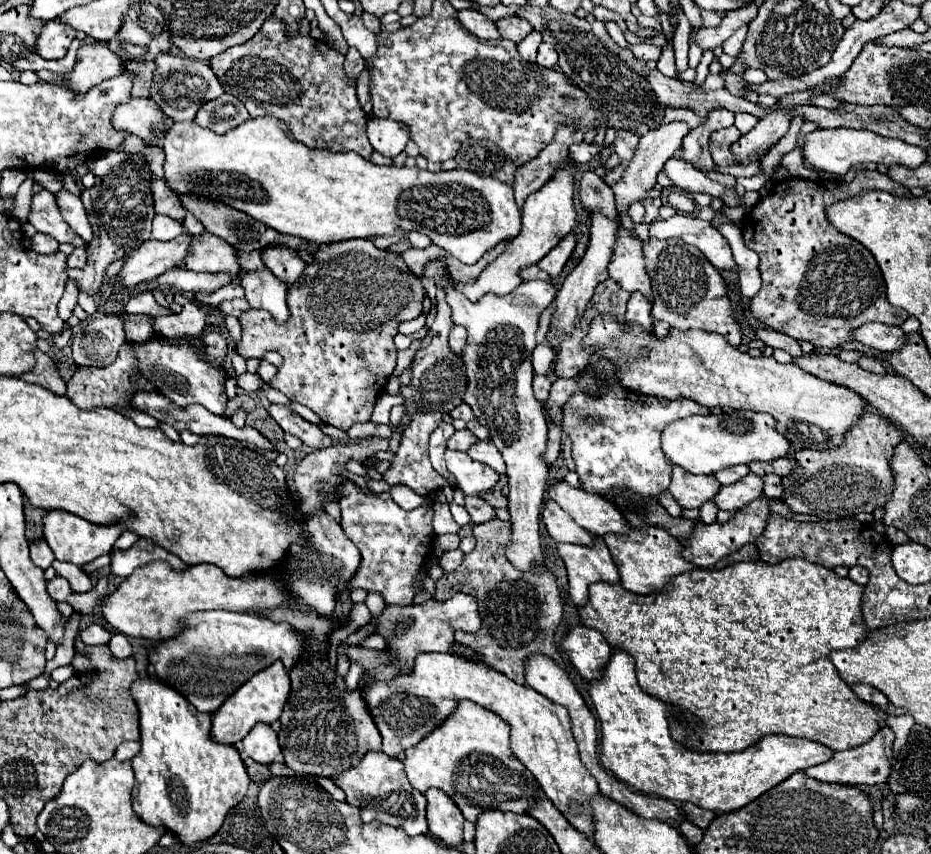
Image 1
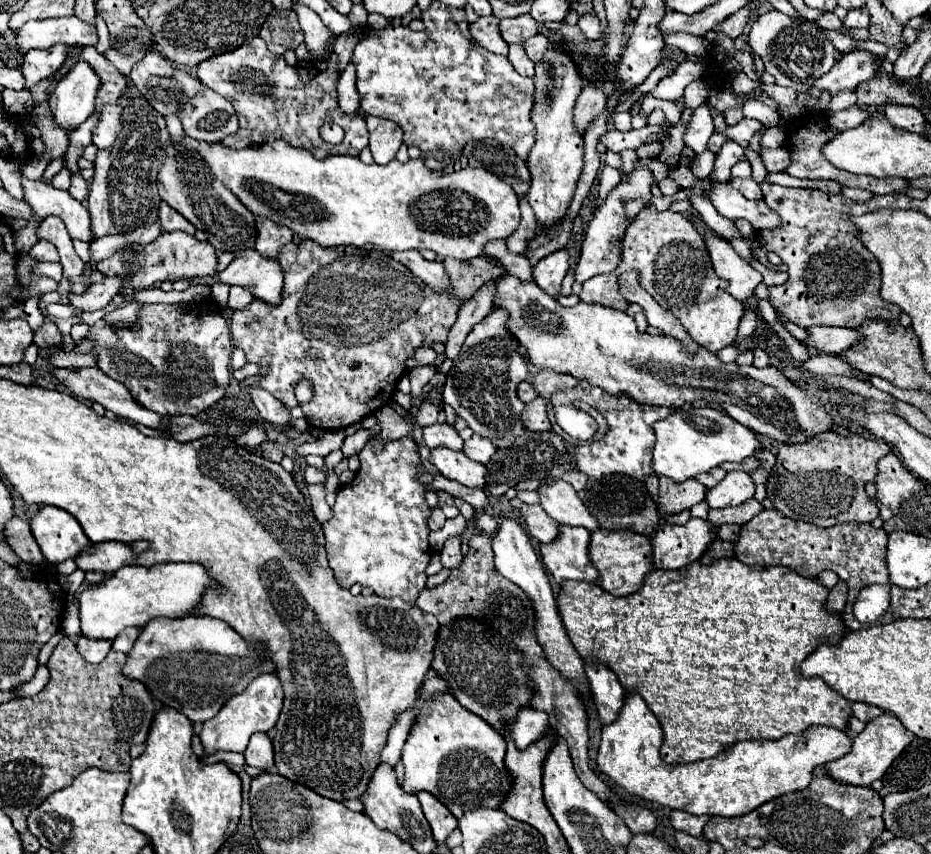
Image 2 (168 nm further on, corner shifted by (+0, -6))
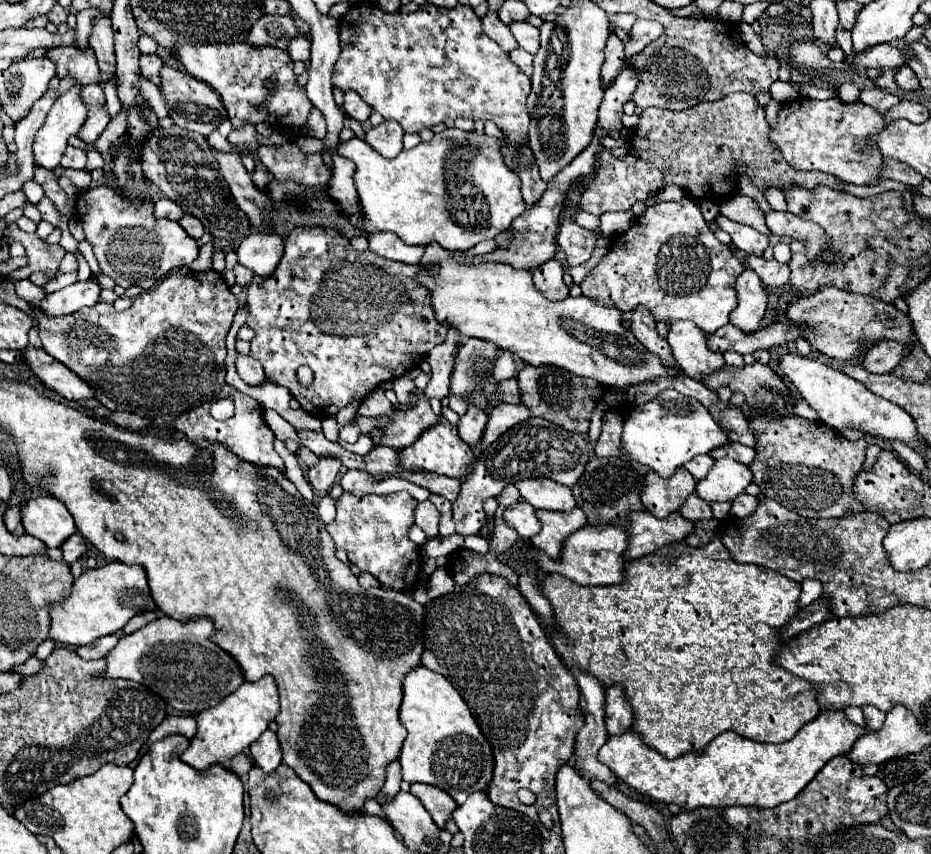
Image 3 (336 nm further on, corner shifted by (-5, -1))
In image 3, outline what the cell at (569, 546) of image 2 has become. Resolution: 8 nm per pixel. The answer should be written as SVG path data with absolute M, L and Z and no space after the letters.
M576 508L572 512L538 510L536 516L542 522L542 532L532 538L532 544L554 560L558 560L558 556L562 556L566 536L570 536L578 528L586 526L586 514L580 508Z

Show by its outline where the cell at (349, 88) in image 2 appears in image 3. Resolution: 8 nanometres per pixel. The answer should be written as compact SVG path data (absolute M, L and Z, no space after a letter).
M344 92L344 106L346 114L358 122L366 122L368 116L372 114L372 110L368 108L368 104L358 96L358 92Z

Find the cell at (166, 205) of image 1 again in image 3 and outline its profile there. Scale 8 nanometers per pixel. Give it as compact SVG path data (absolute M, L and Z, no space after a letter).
M186 212L178 222L180 222L180 226L182 226L182 228L192 236L192 238L196 238L196 240L204 234L202 222L198 222L198 220L196 220L196 216L190 216L188 212Z

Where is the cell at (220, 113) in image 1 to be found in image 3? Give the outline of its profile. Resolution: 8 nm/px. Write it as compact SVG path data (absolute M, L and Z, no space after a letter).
M164 66L162 68L162 94L166 96L166 102L170 106L170 116L176 122L176 126L198 132L208 136L214 132L224 120L228 120L228 112L222 104L222 98L214 92L214 88L202 80L196 80L194 76L180 72L176 68Z

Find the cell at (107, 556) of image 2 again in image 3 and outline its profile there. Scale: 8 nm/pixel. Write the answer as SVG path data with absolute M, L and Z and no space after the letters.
M74 534L74 536L70 536L70 540L66 540L62 544L62 552L64 552L64 560L68 564L72 564L72 562L76 562L78 558L82 558L88 552L88 546L86 546L86 542L84 542L84 538L80 534Z

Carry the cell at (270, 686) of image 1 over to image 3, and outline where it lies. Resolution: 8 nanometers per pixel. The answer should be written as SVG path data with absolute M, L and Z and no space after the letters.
M264 676L256 682L244 682L218 706L196 714L198 732L190 742L190 748L182 754L182 760L196 770L206 770L212 764L222 764L224 760L234 758L260 738L268 724L278 716L278 708L278 686L272 676Z

